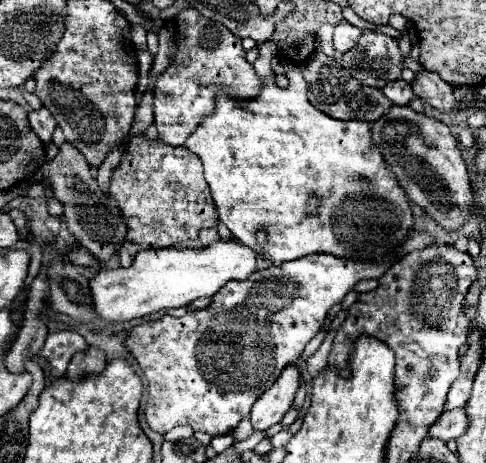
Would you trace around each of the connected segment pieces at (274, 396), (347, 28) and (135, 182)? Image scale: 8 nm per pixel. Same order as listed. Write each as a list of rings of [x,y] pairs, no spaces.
[[[288,366],[280,374],[280,378],[264,392],[264,396],[260,396],[260,400],[256,400],[256,404],[252,406],[252,412],[250,412],[254,432],[256,430],[266,432],[270,426],[274,426],[276,422],[282,420],[282,416],[292,406],[294,394],[298,390],[298,378],[300,378],[300,368]]]
[[[348,22],[338,24],[336,30],[334,30],[334,48],[336,48],[336,52],[344,54],[344,52],[348,52],[350,48],[354,48],[354,44],[356,44],[358,38],[360,38],[360,34],[362,34],[362,32],[360,32],[356,26],[348,24]]]
[[[142,136],[130,140],[110,178],[110,196],[120,204],[128,224],[126,242],[118,252],[124,268],[132,264],[138,252],[148,248],[178,248],[188,240],[196,240],[198,230],[212,228],[218,220],[198,156],[184,146],[174,148],[162,140]]]

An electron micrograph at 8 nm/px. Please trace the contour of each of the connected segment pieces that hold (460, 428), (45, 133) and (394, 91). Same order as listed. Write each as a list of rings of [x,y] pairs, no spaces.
[[[452,410],[452,412],[444,412],[440,416],[440,420],[430,428],[430,436],[440,438],[440,440],[452,440],[452,438],[460,438],[466,430],[468,430],[466,412]]]
[[[40,108],[40,110],[32,110],[32,112],[28,114],[28,120],[30,120],[32,130],[38,134],[38,138],[40,138],[44,144],[50,144],[50,142],[52,142],[54,128],[56,128],[56,120],[52,118],[52,114],[50,114],[46,108]]]
[[[394,80],[392,84],[386,84],[382,88],[382,92],[396,104],[396,106],[406,106],[412,98],[414,98],[414,92],[412,92],[412,86],[404,80]]]

